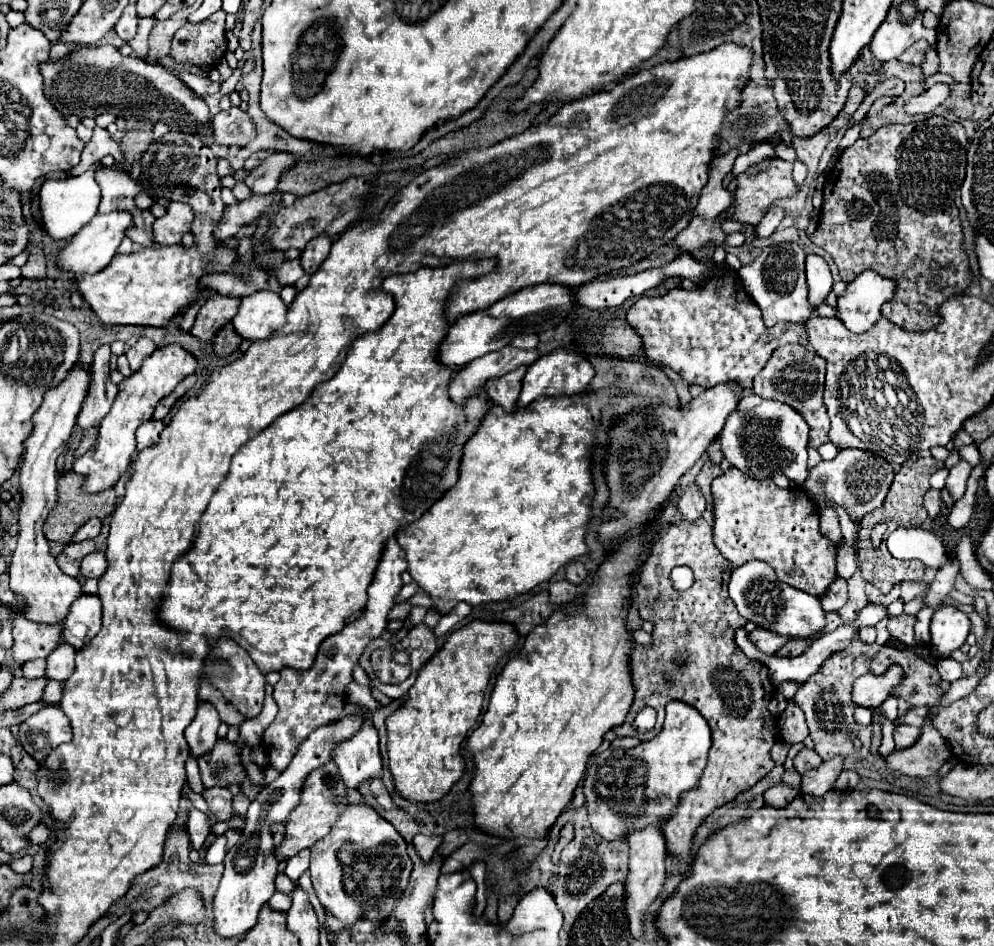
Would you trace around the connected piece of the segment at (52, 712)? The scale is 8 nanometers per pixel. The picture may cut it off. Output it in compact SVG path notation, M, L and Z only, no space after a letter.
M45 706L19 726L17 740L29 756L33 756L37 762L43 762L53 748L71 740L69 718L59 706Z

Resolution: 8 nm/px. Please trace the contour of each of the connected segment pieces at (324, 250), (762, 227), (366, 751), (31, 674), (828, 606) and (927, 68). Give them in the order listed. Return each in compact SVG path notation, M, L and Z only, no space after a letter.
M319 234L307 242L307 248L301 252L301 266L305 268L305 272L309 274L317 272L317 268L321 266L321 262L327 258L331 250L331 244L333 240L327 234Z
M771 206L769 212L765 214L765 218L757 224L757 236L759 238L765 238L765 236L771 236L775 232L775 228L779 226L779 222L783 220L785 216L785 210L781 206Z
M365 720L365 724L355 736L335 748L333 762L337 764L343 782L355 790L363 782L381 776L383 760L379 752L377 730L373 728L371 720Z
M45 658L41 660L29 660L29 664L23 664L25 678L41 678L45 674Z
M837 576L835 582L829 586L827 594L821 598L821 606L825 612L831 612L843 608L845 602L847 602L847 580Z
M929 48L927 56L925 56L925 64L923 64L923 74L933 76L937 72L939 72L939 58L937 58L937 52L933 48Z

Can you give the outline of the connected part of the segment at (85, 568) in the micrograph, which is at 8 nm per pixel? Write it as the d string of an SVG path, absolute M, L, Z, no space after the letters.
M95 550L93 554L85 556L83 562L81 562L81 574L85 578L99 578L105 570L107 570L107 558L105 558L105 552L101 550Z

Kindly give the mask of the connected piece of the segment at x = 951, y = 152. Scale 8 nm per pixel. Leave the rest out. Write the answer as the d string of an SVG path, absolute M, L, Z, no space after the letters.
M931 116L929 120L911 124L887 124L873 136L845 148L825 180L819 226L809 236L811 242L833 256L843 280L853 280L869 268L897 280L897 294L889 302L889 308L883 308L883 316L907 332L935 328L941 322L939 306L963 294L973 282L959 210L955 206L955 192L965 178L967 144L965 128L943 116Z

